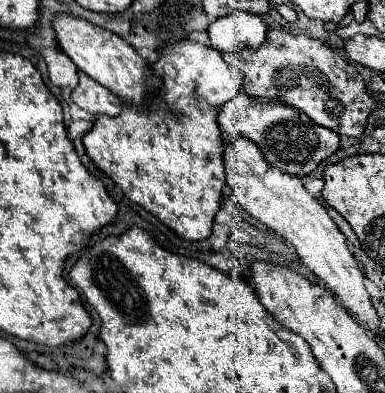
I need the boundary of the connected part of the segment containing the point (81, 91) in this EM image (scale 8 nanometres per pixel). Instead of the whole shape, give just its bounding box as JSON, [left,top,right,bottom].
[73,75,125,115]

